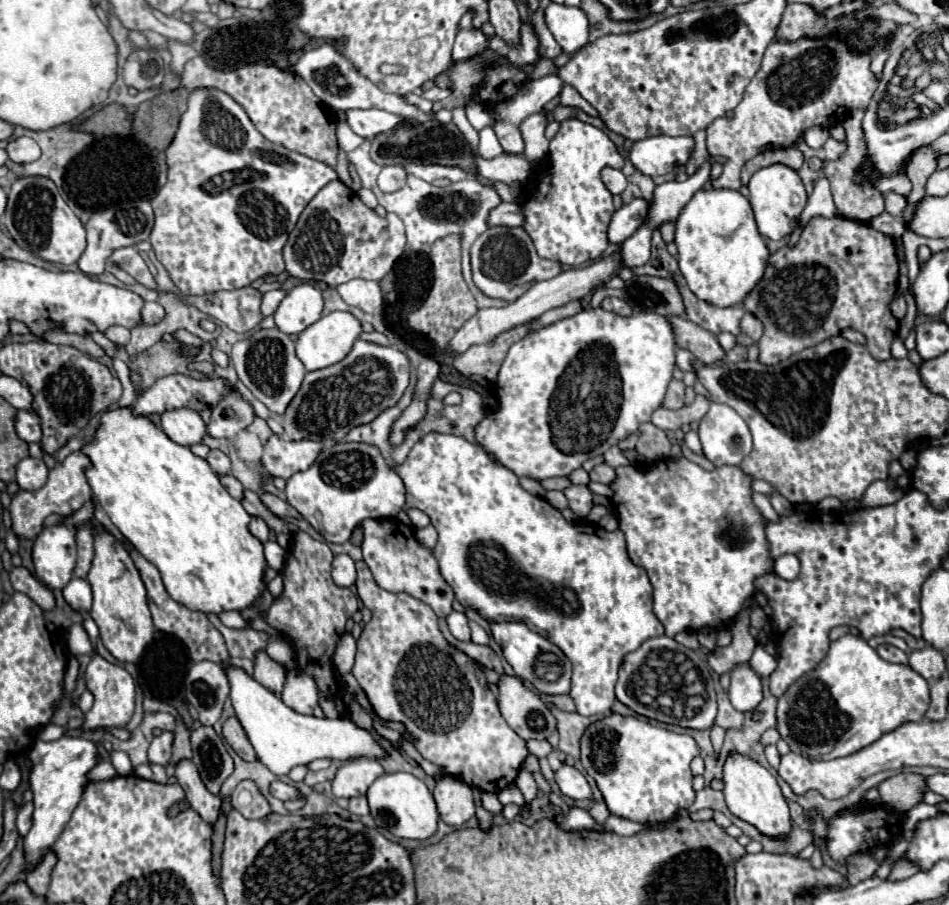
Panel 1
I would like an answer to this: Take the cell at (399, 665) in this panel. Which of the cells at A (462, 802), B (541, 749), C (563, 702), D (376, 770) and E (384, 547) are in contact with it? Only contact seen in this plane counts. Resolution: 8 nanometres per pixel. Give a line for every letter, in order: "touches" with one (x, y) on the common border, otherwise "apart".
A: touches (459, 779)
B: touches (527, 747)
C: apart
D: apart
E: touches (398, 592)

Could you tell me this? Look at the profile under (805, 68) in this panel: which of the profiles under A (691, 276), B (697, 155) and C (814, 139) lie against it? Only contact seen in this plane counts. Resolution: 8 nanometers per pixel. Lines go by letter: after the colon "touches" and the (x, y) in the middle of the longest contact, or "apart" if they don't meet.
A: touches (725, 188)
B: touches (705, 143)
C: touches (814, 126)

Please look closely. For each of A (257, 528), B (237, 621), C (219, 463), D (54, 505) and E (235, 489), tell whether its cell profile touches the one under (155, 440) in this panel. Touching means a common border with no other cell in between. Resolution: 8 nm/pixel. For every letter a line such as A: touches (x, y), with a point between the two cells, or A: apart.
A: touches (252, 532)
B: touches (229, 610)
C: touches (211, 468)
D: touches (86, 470)
E: touches (226, 490)

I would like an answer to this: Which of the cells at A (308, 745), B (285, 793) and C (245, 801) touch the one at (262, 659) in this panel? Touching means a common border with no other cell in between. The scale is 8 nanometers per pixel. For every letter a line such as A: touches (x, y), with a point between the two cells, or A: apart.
A: touches (264, 685)
B: apart
C: apart

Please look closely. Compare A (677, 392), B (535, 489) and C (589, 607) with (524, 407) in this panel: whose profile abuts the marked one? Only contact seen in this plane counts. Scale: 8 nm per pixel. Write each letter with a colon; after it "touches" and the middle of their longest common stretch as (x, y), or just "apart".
A: touches (664, 396)
B: touches (530, 478)
C: touches (507, 468)

